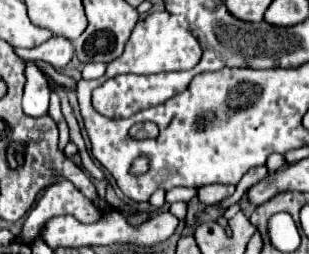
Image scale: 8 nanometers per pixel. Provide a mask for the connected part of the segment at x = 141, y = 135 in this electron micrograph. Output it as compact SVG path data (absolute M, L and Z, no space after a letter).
M145 122L144 124L135 124L131 127L129 135L136 140L156 138L159 129L156 124L152 122Z

